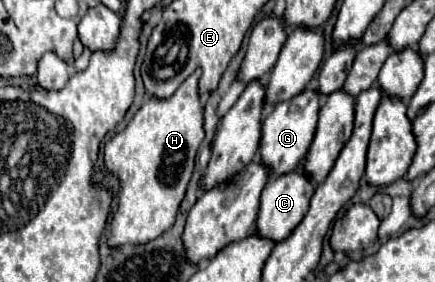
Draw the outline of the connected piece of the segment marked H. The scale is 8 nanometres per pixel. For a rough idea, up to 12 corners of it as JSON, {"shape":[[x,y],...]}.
{"shape":[[198,79],[104,145],[112,249],[172,227],[204,139]]}

